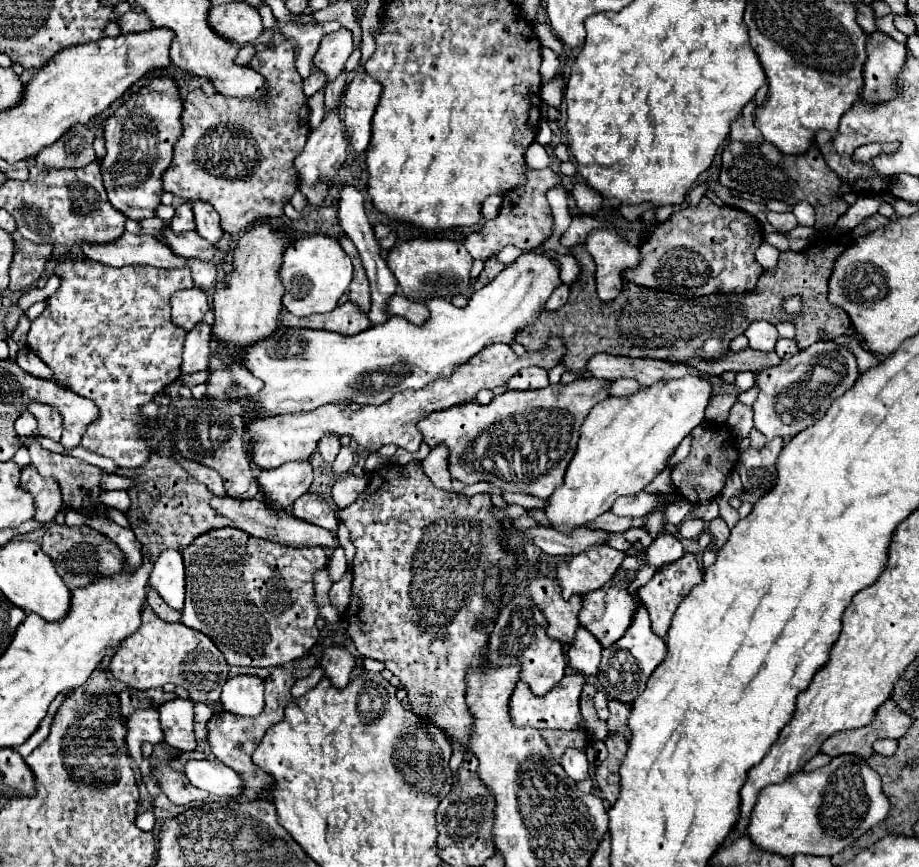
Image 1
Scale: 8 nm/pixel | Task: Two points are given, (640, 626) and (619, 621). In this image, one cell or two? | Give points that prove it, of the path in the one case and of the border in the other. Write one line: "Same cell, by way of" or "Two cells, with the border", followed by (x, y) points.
Two cells, with the border (603, 648), (608, 648), (611, 644), (614, 644), (629, 629), (639, 602)

